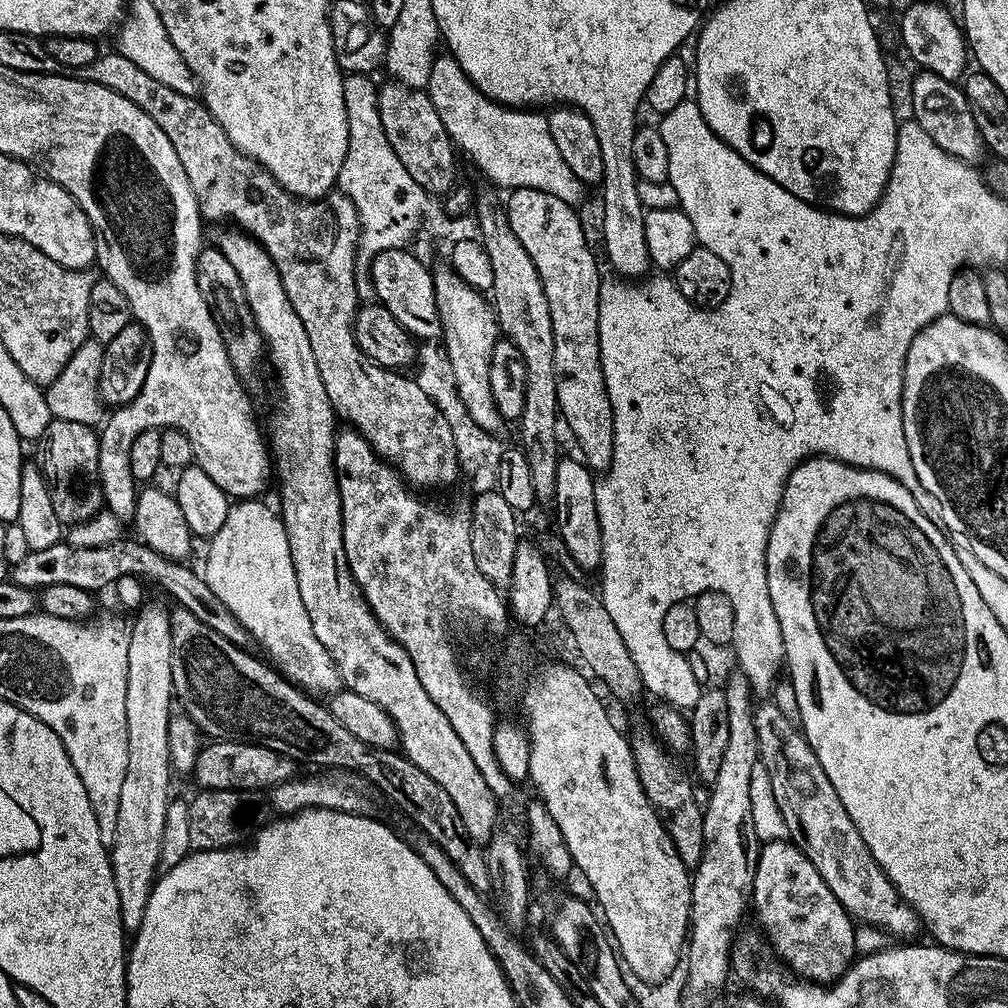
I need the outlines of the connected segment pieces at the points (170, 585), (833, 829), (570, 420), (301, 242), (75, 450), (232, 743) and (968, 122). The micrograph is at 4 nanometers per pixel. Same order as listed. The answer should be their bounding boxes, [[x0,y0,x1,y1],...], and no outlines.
[[10,539,254,650],[752,702,922,937],[506,188,614,474],[82,50,462,488],[35,418,105,526],[194,740,297,790],[911,70,986,162]]

